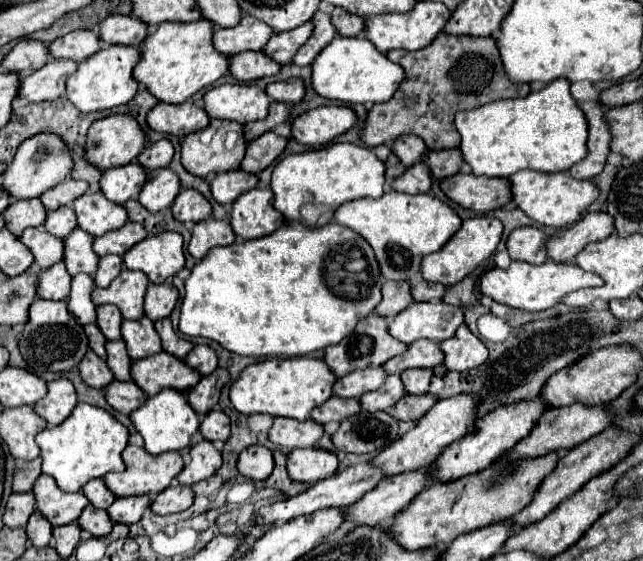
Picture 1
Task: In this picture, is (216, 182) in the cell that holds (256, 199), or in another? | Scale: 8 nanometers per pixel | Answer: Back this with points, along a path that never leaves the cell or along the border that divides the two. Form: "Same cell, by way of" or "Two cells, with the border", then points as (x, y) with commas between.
Two cells, with the border (229, 208), (232, 207), (235, 200), (241, 194), (260, 185)

